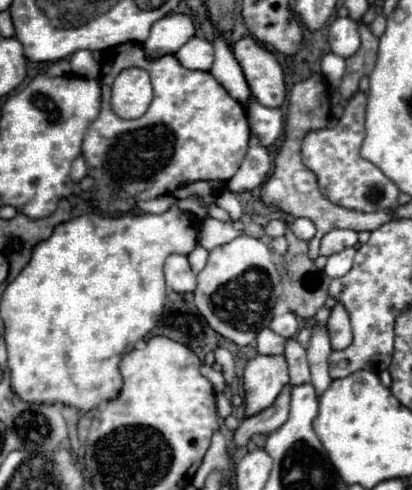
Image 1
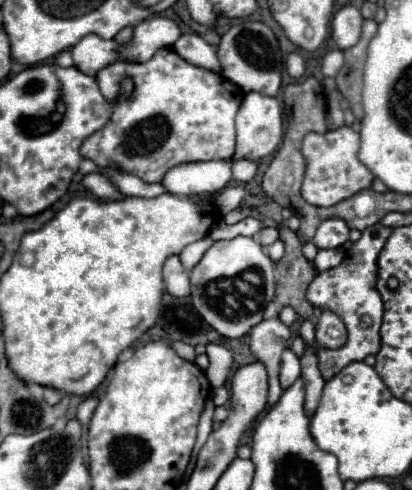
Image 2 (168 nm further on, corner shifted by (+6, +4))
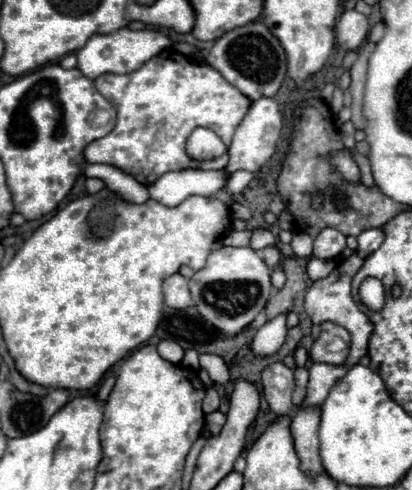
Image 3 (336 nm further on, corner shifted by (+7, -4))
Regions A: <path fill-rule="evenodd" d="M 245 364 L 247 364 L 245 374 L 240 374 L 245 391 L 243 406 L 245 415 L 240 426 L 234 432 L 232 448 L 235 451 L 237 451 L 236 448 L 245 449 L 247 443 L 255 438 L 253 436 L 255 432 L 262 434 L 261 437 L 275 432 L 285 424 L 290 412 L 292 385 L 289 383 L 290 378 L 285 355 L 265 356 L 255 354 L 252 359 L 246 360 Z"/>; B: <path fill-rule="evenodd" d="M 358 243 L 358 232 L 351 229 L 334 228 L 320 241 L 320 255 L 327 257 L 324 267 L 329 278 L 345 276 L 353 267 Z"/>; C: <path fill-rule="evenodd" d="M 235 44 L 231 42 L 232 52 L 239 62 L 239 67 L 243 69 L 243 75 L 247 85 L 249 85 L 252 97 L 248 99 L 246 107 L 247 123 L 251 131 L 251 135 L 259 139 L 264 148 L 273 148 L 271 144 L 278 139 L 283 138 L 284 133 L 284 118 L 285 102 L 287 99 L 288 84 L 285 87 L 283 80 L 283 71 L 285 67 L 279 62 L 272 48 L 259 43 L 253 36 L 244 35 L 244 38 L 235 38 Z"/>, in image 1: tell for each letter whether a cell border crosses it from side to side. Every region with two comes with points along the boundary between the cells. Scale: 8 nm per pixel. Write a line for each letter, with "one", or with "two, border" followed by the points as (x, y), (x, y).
A: two, border (288, 382), (266, 408), (244, 418)
B: two, border (356, 247), (345, 247), (341, 251), (331, 253), (327, 257)
C: two, border (252, 97), (264, 105), (282, 108)

